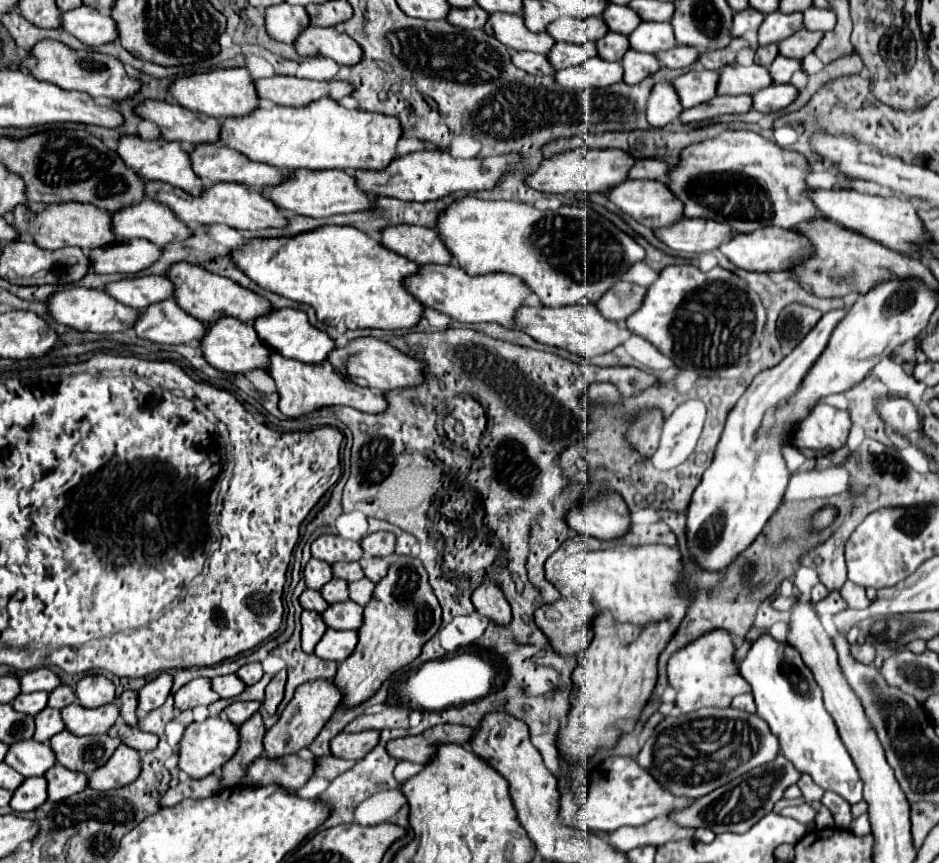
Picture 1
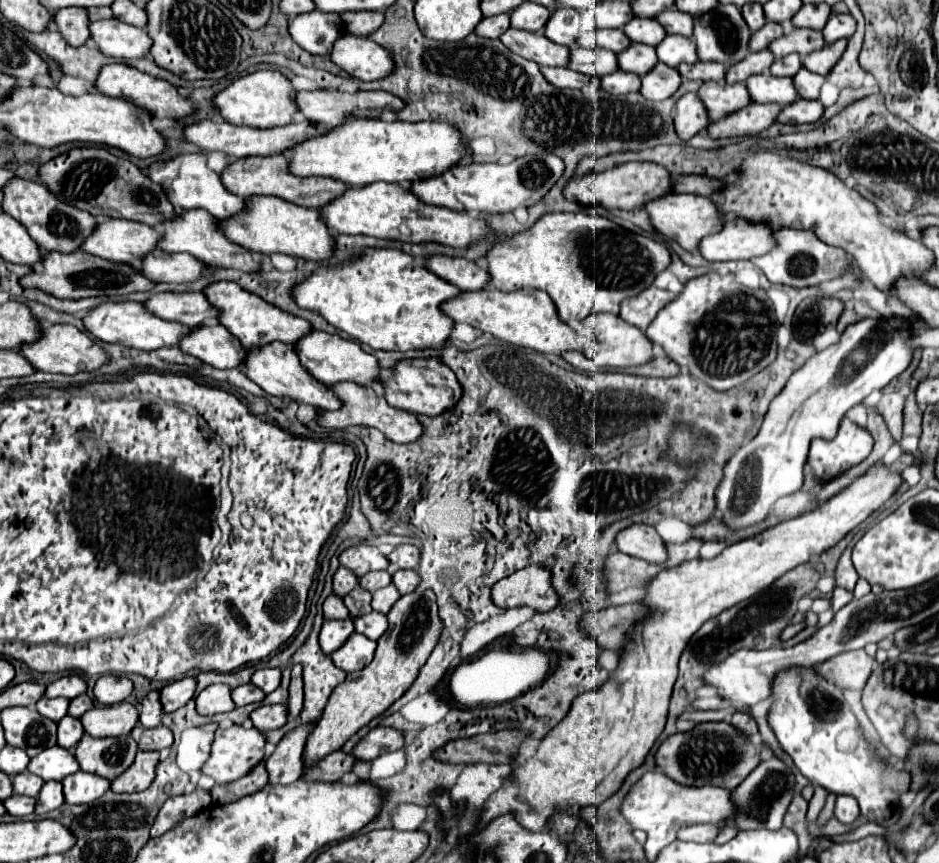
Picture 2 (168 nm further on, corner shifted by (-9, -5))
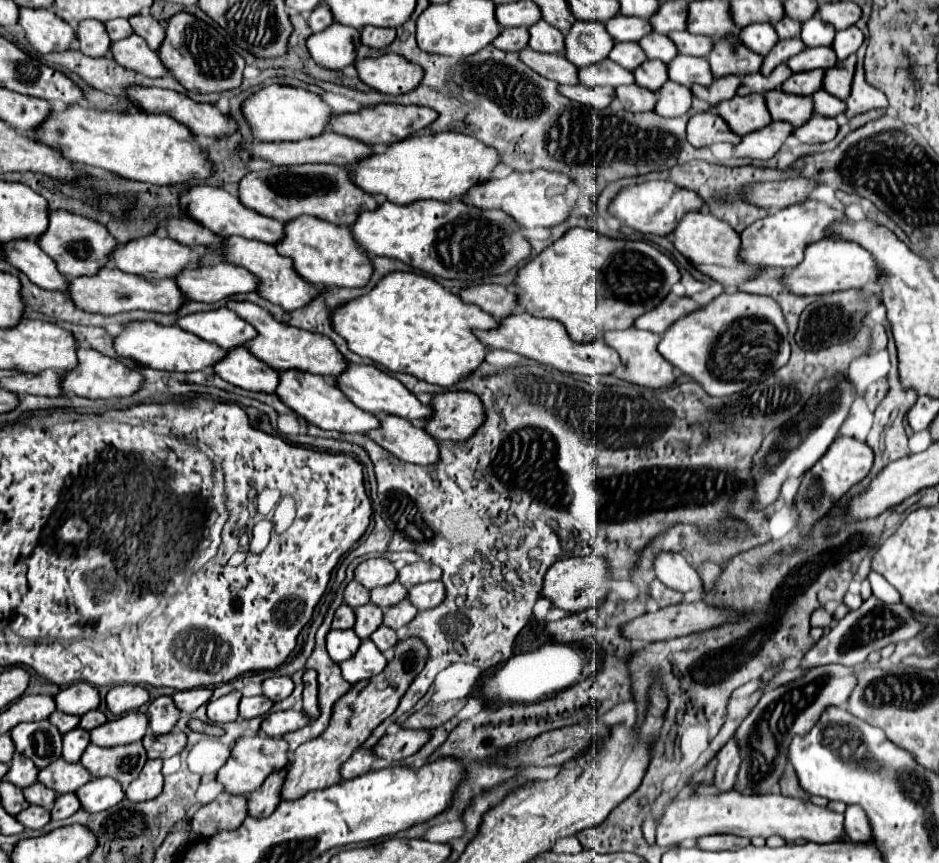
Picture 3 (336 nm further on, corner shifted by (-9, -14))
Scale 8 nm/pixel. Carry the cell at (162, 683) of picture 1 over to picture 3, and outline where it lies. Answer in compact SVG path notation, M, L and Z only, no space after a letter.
M198 687L198 689L190 689L190 691L176 691L172 695L176 707L180 707L182 713L194 713L200 705L206 705L212 697L212 689L210 687Z

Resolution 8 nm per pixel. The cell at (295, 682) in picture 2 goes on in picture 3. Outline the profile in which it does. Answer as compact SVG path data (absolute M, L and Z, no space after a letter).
M308 669L304 673L304 693L302 693L302 703L306 709L306 715L310 715L310 719L318 719L320 715L320 705L318 705L318 681L316 681L316 673L312 669Z

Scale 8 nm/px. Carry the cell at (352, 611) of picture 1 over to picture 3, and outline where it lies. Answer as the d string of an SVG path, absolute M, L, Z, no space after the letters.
M384 625L378 627L370 639L376 643L376 647L378 647L380 651L386 651L386 649L390 649L390 647L394 647L394 645L398 643L396 631L390 629L390 627L384 627Z

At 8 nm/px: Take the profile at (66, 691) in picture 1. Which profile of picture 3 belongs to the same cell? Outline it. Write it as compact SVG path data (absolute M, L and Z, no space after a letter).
M90 711L90 713L82 715L82 719L80 719L80 727L86 729L86 731L92 731L92 729L100 727L100 725L106 723L106 721L108 721L108 719L106 719L106 715L104 715L102 711Z

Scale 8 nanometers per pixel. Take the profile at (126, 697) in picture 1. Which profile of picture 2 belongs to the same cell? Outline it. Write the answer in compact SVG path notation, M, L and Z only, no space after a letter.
M150 692L140 702L140 724L144 728L156 728L160 724L160 716L162 716L160 694L158 692Z

